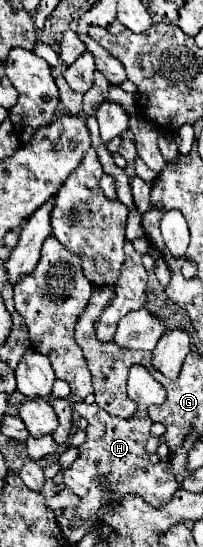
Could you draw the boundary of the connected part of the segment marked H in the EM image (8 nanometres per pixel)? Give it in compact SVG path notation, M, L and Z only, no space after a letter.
M83 401L75 403L75 411L87 419L87 439L79 447L79 455L75 463L69 469L63 469L63 485L71 489L75 495L79 495L79 505L73 509L65 509L65 517L71 519L71 527L77 527L87 521L91 513L97 515L101 507L107 507L109 503L121 499L121 495L135 493L149 505L163 505L167 503L175 491L179 489L179 483L173 475L173 469L169 461L161 459L159 463L151 463L149 455L145 451L145 443L149 439L151 419L143 407L135 411L131 419L121 419L105 413L97 403L87 405Z

